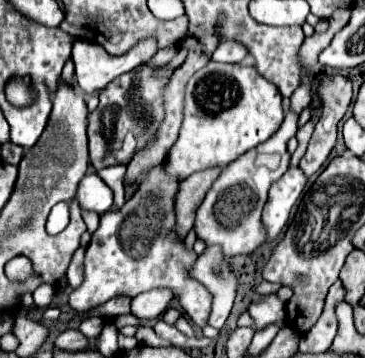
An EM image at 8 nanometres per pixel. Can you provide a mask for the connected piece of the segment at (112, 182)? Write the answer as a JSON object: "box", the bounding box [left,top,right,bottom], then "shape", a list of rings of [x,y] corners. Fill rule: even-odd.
{"box":[98,164,126,207],"shape":[[[118,164],[114,167],[106,167],[98,171],[101,179],[106,181],[106,185],[114,191],[114,207],[122,207],[126,203],[126,197],[124,197],[124,175],[126,172],[126,165]]]}

